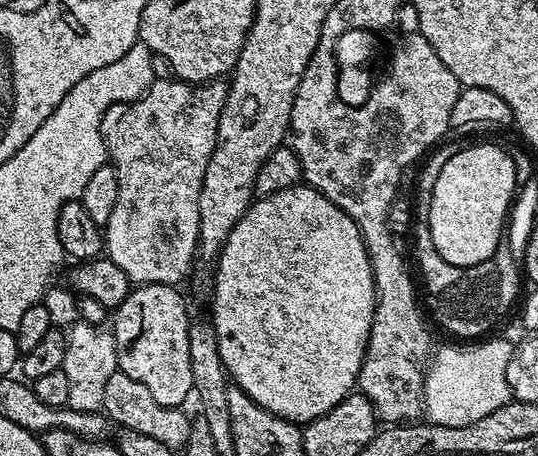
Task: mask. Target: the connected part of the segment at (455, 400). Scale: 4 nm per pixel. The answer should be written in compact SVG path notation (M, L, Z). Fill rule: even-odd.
M487 337L469 344L442 346L433 351L426 368L426 383L422 404L427 419L436 424L472 424L488 412L496 412L504 403L511 401L508 388L508 360L514 346L506 338Z

